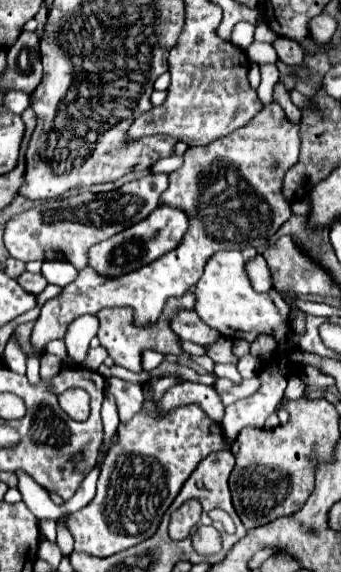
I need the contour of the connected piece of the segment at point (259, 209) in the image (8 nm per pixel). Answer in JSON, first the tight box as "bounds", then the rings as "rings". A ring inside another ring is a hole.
{"bounds":[31,104,299,348],"rings":[[[269,104],[261,108],[247,126],[241,130],[235,130],[229,138],[221,138],[221,142],[213,142],[209,146],[191,146],[185,152],[185,162],[179,170],[169,174],[169,188],[161,196],[161,204],[177,206],[189,214],[189,230],[183,238],[183,244],[161,256],[157,262],[151,262],[149,266],[143,266],[141,270],[133,270],[117,278],[99,275],[91,267],[79,271],[77,280],[63,287],[63,292],[51,300],[47,300],[41,308],[41,314],[35,322],[31,342],[37,348],[45,348],[49,340],[65,338],[67,328],[75,318],[83,314],[97,314],[101,308],[115,308],[115,306],[131,306],[137,314],[137,322],[153,322],[157,314],[161,314],[165,300],[169,296],[181,296],[189,288],[193,288],[209,258],[219,250],[243,250],[247,246],[253,246],[261,250],[269,238],[281,228],[283,222],[291,216],[291,202],[283,196],[283,176],[285,172],[297,164],[299,158],[299,126],[291,124],[285,118],[285,112],[279,104]],[[203,212],[209,212],[209,220],[201,216]]]}

